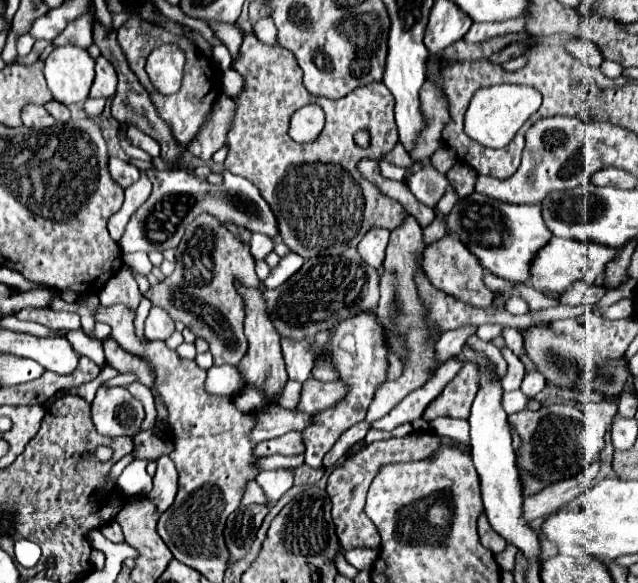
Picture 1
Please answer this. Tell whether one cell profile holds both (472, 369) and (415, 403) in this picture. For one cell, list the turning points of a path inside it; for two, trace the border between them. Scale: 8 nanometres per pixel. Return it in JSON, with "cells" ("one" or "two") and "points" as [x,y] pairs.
{"cells":"two","points":[[423,417],[424,410],[428,407],[428,404],[436,396],[440,395],[446,384],[462,369],[465,361]]}

